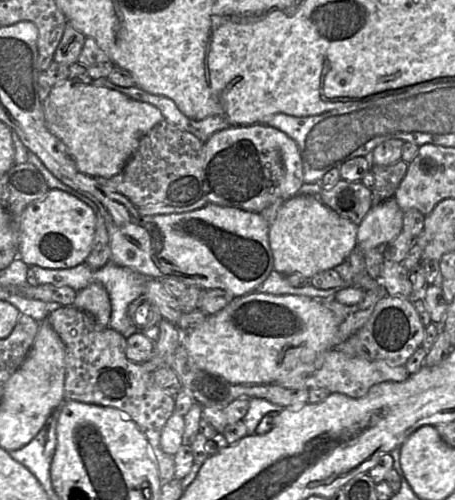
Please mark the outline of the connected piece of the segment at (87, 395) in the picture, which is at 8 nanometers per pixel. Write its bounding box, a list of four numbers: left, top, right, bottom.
[47,306,175,483]

